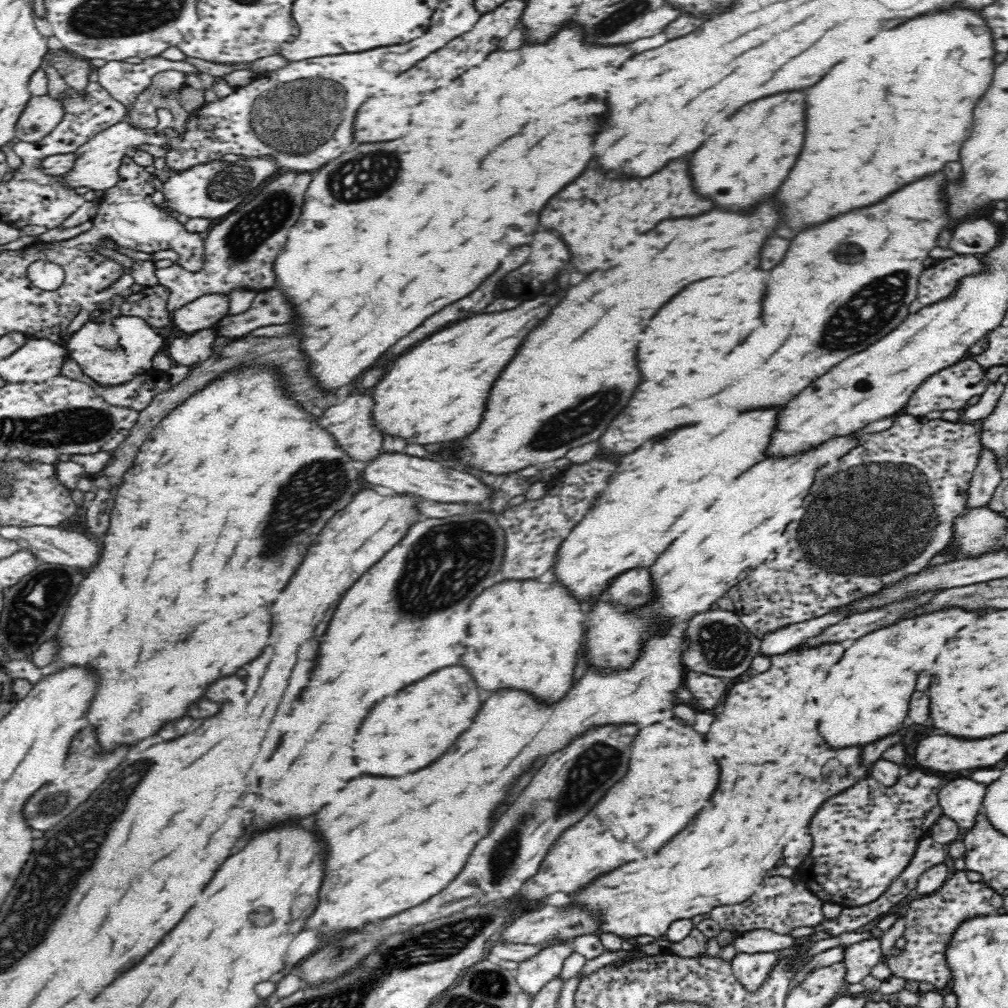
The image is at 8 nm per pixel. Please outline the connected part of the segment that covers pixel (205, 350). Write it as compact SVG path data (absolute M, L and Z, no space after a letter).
M202 330L191 336L190 339L176 338L172 340L168 354L174 366L195 367L206 362L212 356L214 334L210 330Z

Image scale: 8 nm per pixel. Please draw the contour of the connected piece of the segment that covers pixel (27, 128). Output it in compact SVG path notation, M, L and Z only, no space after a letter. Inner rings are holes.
M48 94L33 96L18 118L15 135L21 141L38 142L60 124L63 114L59 100Z

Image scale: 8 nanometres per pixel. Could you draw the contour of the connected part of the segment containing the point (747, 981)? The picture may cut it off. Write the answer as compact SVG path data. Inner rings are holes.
M738 953L731 960L733 973L746 989L753 991L768 976L778 954L772 953Z

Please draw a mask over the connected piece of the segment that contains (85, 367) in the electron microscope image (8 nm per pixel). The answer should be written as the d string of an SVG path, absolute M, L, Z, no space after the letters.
M116 313L112 320L106 321L106 324L112 326L114 332L120 336L118 342L114 342L110 346L98 344L98 328L102 324L98 324L94 320L84 324L77 334L70 336L70 340L66 344L70 356L78 362L84 376L91 378L101 388L112 388L112 386L126 384L126 382L134 380L134 377L152 369L154 358L164 346L164 340L156 334L156 330L153 330L143 318L136 315Z

